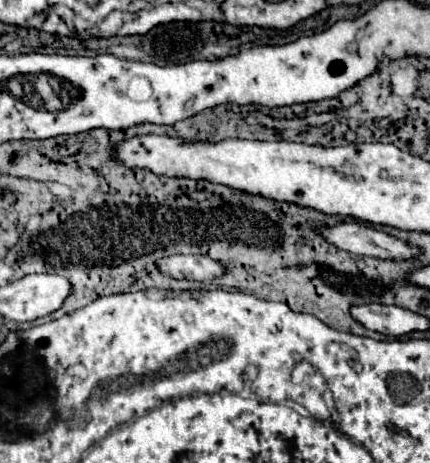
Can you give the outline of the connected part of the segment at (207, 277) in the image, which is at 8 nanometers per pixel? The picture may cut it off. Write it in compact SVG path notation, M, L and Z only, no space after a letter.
M170 255L156 261L162 275L172 279L192 279L192 281L212 281L224 273L224 267L202 255Z

